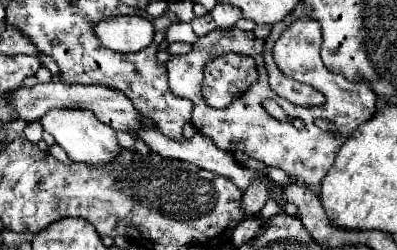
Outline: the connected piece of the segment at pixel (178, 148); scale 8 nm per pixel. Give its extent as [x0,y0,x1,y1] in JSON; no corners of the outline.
[136,129,260,191]

